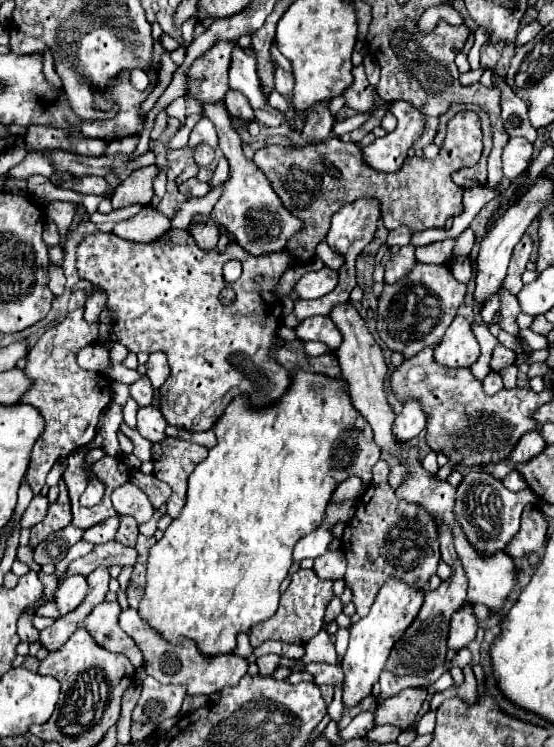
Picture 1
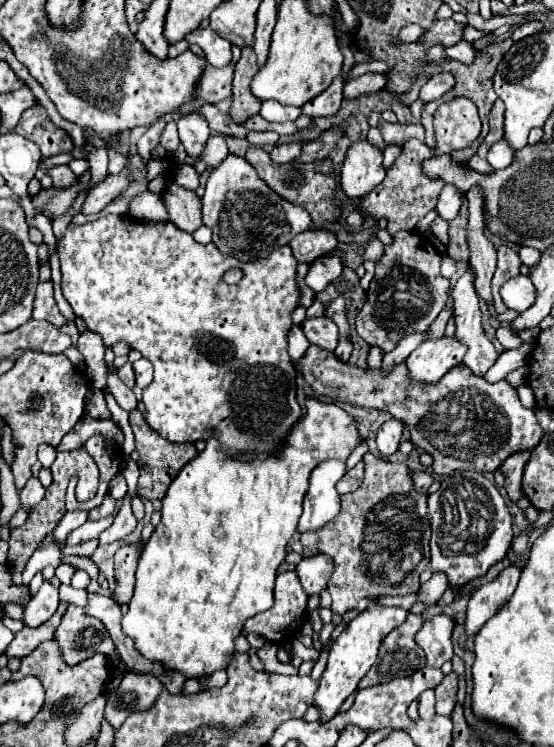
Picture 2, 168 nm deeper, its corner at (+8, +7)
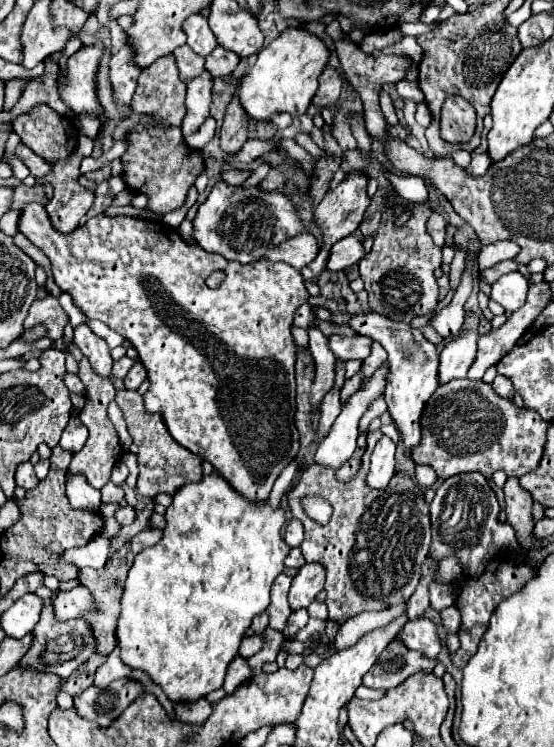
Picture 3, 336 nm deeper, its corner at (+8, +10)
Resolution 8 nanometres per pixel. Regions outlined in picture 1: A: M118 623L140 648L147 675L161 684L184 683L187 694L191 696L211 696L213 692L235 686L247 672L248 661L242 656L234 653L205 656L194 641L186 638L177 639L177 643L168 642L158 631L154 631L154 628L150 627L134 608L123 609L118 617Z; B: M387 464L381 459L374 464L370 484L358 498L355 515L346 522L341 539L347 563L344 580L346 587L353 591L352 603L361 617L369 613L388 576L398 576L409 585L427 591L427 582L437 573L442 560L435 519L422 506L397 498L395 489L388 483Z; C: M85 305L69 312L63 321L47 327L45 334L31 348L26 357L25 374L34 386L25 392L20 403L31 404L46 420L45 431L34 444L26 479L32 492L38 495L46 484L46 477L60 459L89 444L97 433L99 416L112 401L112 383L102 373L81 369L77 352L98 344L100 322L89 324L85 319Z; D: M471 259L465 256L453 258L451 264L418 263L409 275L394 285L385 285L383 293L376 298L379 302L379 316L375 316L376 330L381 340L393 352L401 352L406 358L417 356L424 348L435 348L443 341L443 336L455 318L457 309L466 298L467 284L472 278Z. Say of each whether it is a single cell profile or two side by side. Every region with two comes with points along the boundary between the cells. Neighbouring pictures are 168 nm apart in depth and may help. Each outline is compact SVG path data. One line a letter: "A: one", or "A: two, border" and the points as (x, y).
A: one
B: one
C: one
D: two, border (450, 264), (450, 273), (456, 279), (466, 284)

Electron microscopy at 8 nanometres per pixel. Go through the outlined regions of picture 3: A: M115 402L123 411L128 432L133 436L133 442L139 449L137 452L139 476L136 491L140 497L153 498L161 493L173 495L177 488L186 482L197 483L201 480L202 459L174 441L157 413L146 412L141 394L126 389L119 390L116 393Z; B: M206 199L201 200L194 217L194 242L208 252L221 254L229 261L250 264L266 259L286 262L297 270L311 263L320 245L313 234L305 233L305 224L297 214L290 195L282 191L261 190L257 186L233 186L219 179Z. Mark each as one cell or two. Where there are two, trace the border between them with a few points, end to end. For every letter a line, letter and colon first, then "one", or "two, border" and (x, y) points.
A: one
B: two, border (304, 233), (297, 233), (281, 241), (264, 258)

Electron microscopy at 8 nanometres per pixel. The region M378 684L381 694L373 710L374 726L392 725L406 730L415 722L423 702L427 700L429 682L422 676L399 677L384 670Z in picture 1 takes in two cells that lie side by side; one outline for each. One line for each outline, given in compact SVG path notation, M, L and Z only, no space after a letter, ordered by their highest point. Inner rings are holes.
M384 670L382 671L382 674L380 674L378 684L381 687L379 700L384 700L399 694L399 692L402 692L404 689L412 687L427 687L429 682L422 676L406 675L399 677L394 675L394 672Z
M412 687L390 698L379 700L373 710L374 726L392 725L406 730L415 722L423 702L427 700L427 691L427 687Z

